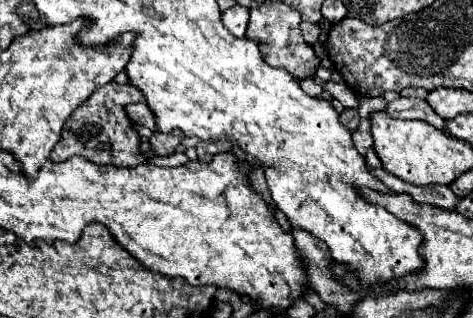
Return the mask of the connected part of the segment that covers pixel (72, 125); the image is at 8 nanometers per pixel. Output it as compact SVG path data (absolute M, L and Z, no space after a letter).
M109 82L99 88L83 108L77 108L63 128L61 140L51 152L53 162L65 162L71 156L83 156L95 164L113 164L113 166L137 166L145 164L147 158L141 152L141 136L135 130L135 124L129 120L125 106L133 102L143 102L143 92L131 88L129 84Z

